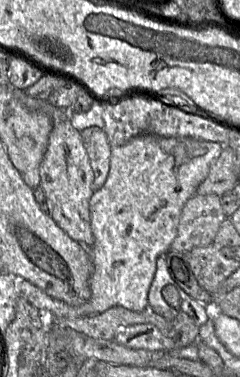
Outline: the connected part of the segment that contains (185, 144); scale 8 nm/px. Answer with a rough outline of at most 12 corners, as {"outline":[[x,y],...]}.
{"outline":[[139,135],[89,201],[90,299],[47,318],[140,312],[224,145]]}

